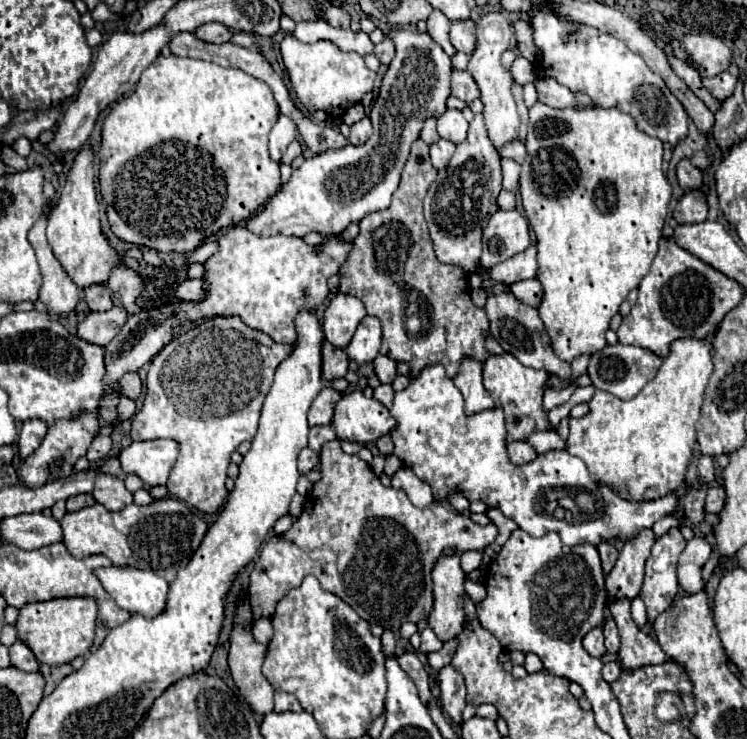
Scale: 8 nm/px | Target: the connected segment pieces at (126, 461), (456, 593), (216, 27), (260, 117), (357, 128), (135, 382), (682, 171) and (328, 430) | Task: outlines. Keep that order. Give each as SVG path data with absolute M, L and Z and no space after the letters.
M175 440L133 442L119 452L119 462L125 472L137 474L149 486L165 486L177 462L179 444Z
M457 552L441 556L437 560L433 568L435 606L429 616L429 628L443 642L455 638L463 628L463 620L465 620L461 606L461 598L465 594L463 580L465 580L465 572L461 568Z
M205 24L205 26L201 26L197 32L195 32L195 36L199 38L199 40L203 40L203 42L213 42L213 44L225 44L225 42L229 42L231 40L231 30L227 28L227 26L223 26L223 24Z
M159 56L157 62L141 74L135 92L115 102L111 112L103 120L101 148L99 148L99 184L101 184L103 202L107 206L107 218L109 218L111 232L123 242L129 242L135 246L147 246L157 252L191 252L199 248L205 238L215 238L223 234L227 228L249 220L259 208L263 208L269 202L269 198L281 186L279 164L269 158L269 150L267 150L269 132L273 124L277 122L277 118L279 118L279 106L273 98L271 88L263 80L251 74L245 74L243 70L223 68L215 62L181 58L181 56L169 56L169 58Z
M365 116L365 118L361 118L359 122L355 122L355 124L351 126L349 142L351 142L351 144L363 144L363 142L369 138L369 134L373 134L373 126L371 126L371 120Z
M137 372L125 374L125 376L119 380L119 386L121 386L119 392L121 392L123 396L131 398L131 400L137 400L137 398L141 396L141 392L143 392L143 388L141 388L141 378L139 378Z
M681 160L677 164L677 180L683 190L699 190L701 188L701 170L695 168L689 160Z
M315 426L309 430L309 448L319 452L327 442L335 440L337 434L333 430L333 426Z

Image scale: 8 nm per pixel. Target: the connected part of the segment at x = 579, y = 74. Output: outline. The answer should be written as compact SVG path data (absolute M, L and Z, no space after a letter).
M537 12L531 18L535 42L541 50L541 64L535 64L535 76L553 76L571 92L585 92L593 102L605 108L625 110L635 118L637 128L661 142L679 144L687 136L687 114L681 102L669 92L663 78L653 74L639 54L633 54L621 40L585 24L559 20L551 12Z

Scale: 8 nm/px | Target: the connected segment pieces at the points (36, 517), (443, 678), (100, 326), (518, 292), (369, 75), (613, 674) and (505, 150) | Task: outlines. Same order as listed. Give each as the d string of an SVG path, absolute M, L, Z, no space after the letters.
M41 512L3 518L1 530L5 530L5 540L23 550L37 550L53 542L63 542L61 524L53 516L43 516Z
M445 666L439 670L439 686L441 686L441 706L451 716L453 722L461 722L461 712L465 708L465 682L461 674L453 666Z
M113 306L105 312L91 312L77 328L77 336L97 344L97 346L107 346L111 338L119 332L119 328L125 324L127 312L119 306Z
M537 278L533 280L521 280L509 286L509 292L523 304L531 306L531 308L539 308L541 300L543 300L543 286Z
M287 34L281 42L281 56L289 72L293 90L309 114L323 110L333 118L341 118L353 104L361 102L363 94L369 92L375 82L375 72L365 66L363 56L359 56L357 52L341 52L329 40L305 44L299 42L293 34Z
M609 662L603 666L603 680L605 682L609 682L609 684L615 682L619 678L619 674L621 674L621 666L617 662Z
M517 140L505 144L503 147L497 149L497 151L502 158L513 159L519 162L519 164L522 164L527 157L525 143L519 142Z

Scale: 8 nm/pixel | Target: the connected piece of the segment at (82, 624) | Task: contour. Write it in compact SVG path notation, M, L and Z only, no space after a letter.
M55 598L49 602L25 604L19 610L17 634L39 660L39 664L67 664L77 656L85 656L95 638L97 602L93 598Z

